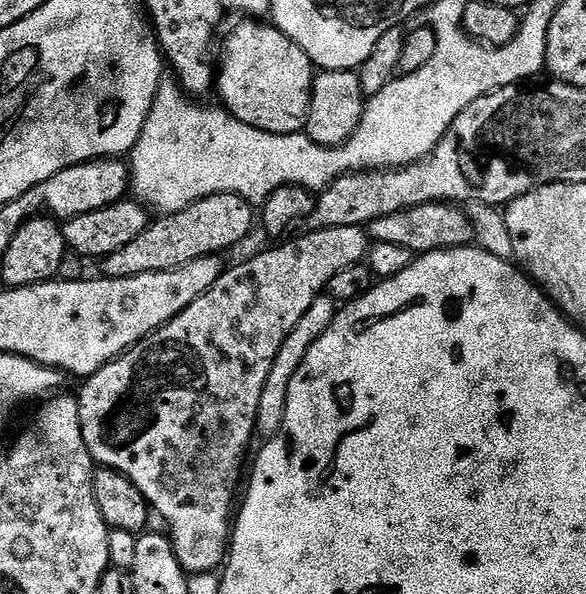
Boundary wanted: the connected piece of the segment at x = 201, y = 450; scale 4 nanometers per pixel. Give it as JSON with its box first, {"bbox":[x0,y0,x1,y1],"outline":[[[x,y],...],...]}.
{"bbox":[77,226,369,574],"outline":[[[337,226],[336,228],[317,228],[314,230],[304,231],[304,236],[299,236],[296,240],[292,238],[284,239],[276,248],[271,248],[268,252],[259,252],[256,256],[251,256],[248,260],[243,260],[240,264],[235,264],[228,267],[217,278],[217,282],[213,282],[213,286],[205,294],[201,294],[201,298],[197,298],[197,302],[193,302],[185,310],[181,310],[181,314],[177,314],[177,318],[173,318],[165,326],[161,326],[156,332],[149,333],[145,339],[141,342],[137,342],[133,347],[128,348],[118,360],[111,360],[101,370],[97,370],[92,376],[86,377],[82,381],[83,389],[77,392],[77,399],[79,401],[79,413],[81,414],[81,434],[85,438],[85,446],[89,450],[91,459],[95,461],[96,465],[104,468],[112,468],[117,470],[121,474],[125,474],[125,478],[129,478],[129,482],[133,482],[133,486],[137,486],[137,490],[141,490],[141,494],[147,499],[147,503],[151,505],[152,509],[156,513],[159,512],[165,519],[171,523],[171,529],[169,529],[169,535],[171,538],[171,545],[173,550],[177,554],[177,558],[181,562],[184,572],[188,574],[198,574],[200,572],[215,572],[216,570],[224,567],[227,559],[227,553],[229,551],[229,545],[233,535],[233,508],[231,512],[231,495],[239,488],[239,479],[244,479],[245,468],[243,472],[243,463],[247,460],[247,451],[251,448],[251,439],[256,439],[257,433],[255,431],[255,423],[257,422],[257,406],[261,402],[261,390],[265,390],[265,378],[269,378],[269,370],[273,370],[273,358],[277,358],[277,350],[281,350],[281,342],[285,342],[285,338],[293,330],[293,326],[297,326],[297,322],[301,322],[301,317],[304,316],[305,310],[309,310],[309,306],[313,306],[313,302],[319,296],[324,295],[327,284],[333,278],[333,274],[337,274],[341,270],[345,270],[349,266],[354,264],[364,263],[369,256],[369,232],[366,227],[363,226]]]}

